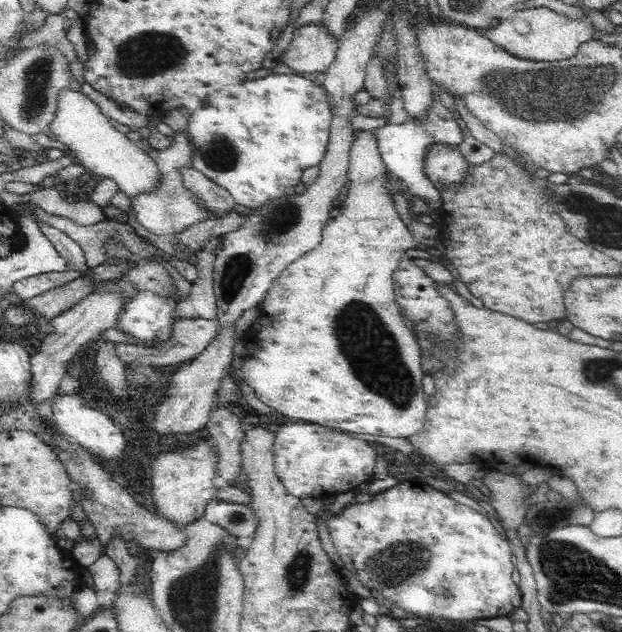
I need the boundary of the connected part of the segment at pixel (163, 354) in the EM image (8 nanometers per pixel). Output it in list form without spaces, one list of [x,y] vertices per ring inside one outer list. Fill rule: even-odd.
[[[185,318],[175,320],[167,332],[166,338],[160,342],[159,347],[141,348],[137,345],[124,345],[117,343],[118,355],[121,361],[128,363],[144,363],[144,365],[157,365],[171,369],[187,360],[192,360],[203,352],[216,337],[218,326],[217,319],[207,318]]]

